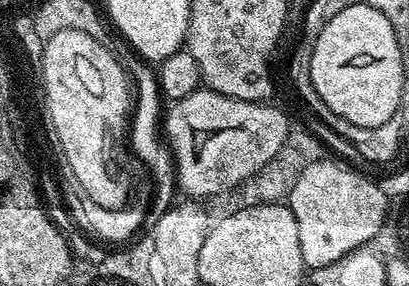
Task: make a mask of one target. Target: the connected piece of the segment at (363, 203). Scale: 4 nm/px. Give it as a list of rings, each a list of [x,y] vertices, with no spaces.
[[[325,157],[318,163],[308,165],[292,188],[288,206],[296,217],[296,229],[300,229],[300,253],[304,257],[307,268],[339,264],[346,255],[352,254],[358,247],[372,241],[379,233],[382,223],[388,218],[386,212],[388,196],[378,188],[374,179],[370,180],[368,176],[361,175],[356,170],[358,169],[345,162]]]

